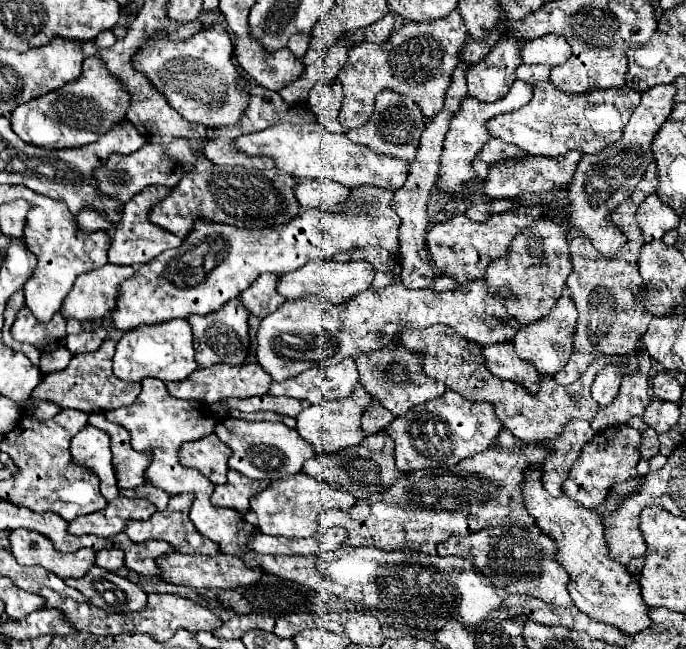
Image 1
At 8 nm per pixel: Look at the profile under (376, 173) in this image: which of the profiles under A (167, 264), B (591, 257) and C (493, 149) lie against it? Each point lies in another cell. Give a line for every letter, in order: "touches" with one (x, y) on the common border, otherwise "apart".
A: touches (373, 186)
B: apart
C: apart

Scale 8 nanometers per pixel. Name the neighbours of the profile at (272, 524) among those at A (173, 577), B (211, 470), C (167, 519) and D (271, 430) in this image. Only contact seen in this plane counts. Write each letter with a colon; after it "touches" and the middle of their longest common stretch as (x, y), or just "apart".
A: apart
B: apart
C: apart
D: touches (285, 477)

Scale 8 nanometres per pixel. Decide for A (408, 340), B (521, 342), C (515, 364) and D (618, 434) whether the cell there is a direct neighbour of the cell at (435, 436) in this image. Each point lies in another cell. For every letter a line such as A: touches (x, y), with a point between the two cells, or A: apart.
A: touches (479, 401)
B: apart
C: apart
D: apart

